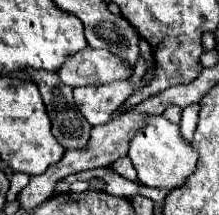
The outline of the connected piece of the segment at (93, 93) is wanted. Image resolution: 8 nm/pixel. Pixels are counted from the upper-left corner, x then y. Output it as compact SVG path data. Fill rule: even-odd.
M155 60L151 64L151 68L145 72L145 76L141 78L141 82L125 80L125 82L113 82L113 84L103 84L103 86L75 88L73 90L75 104L91 126L105 124L105 122L109 122L111 112L117 110L129 96L133 96L135 92L149 86L151 78L155 78Z

